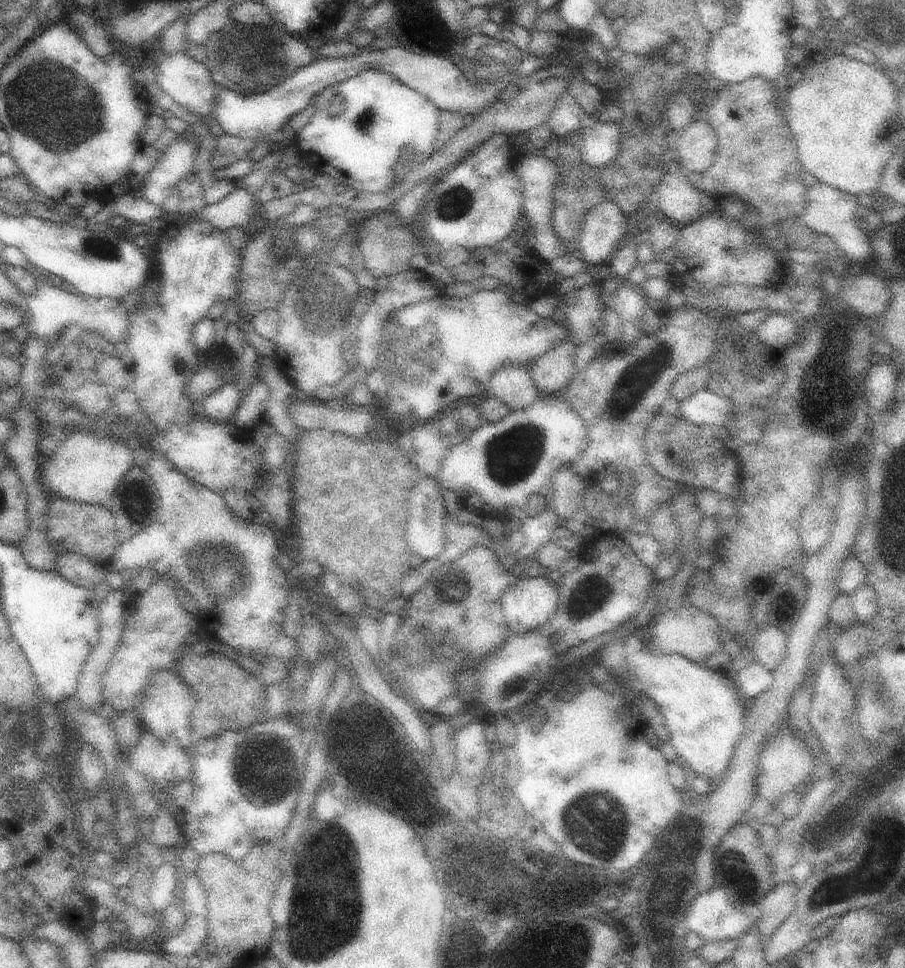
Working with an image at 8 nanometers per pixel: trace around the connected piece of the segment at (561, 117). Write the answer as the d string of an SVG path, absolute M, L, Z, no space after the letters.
M563 94L557 104L555 110L549 116L549 128L553 130L555 138L563 138L569 132L585 132L585 116L587 112L577 104L577 100L571 94Z

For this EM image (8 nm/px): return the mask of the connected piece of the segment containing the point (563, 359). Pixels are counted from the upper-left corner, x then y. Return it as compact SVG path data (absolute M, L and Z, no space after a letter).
M565 340L533 360L533 364L529 366L529 376L535 382L539 394L563 396L563 390L571 384L579 368L581 366L575 360L575 344Z

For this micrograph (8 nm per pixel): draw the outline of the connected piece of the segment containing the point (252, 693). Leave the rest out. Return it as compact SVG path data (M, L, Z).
M189 648L177 662L179 662L179 678L197 696L197 706L191 718L195 740L197 738L209 740L225 730L245 732L253 724L261 724L263 720L269 718L269 702L265 686L261 686L255 676L241 670L235 662L211 650L205 656L197 656Z

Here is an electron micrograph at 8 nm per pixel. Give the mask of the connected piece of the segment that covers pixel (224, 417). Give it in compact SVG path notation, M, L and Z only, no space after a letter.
M235 380L233 384L225 384L223 388L219 388L217 392L213 392L205 402L205 412L203 412L203 418L205 420L213 420L213 422L231 422L231 418L235 416L235 412L239 410L241 402L243 402L243 396L245 396L245 390L247 388L241 388L237 384L239 380Z

